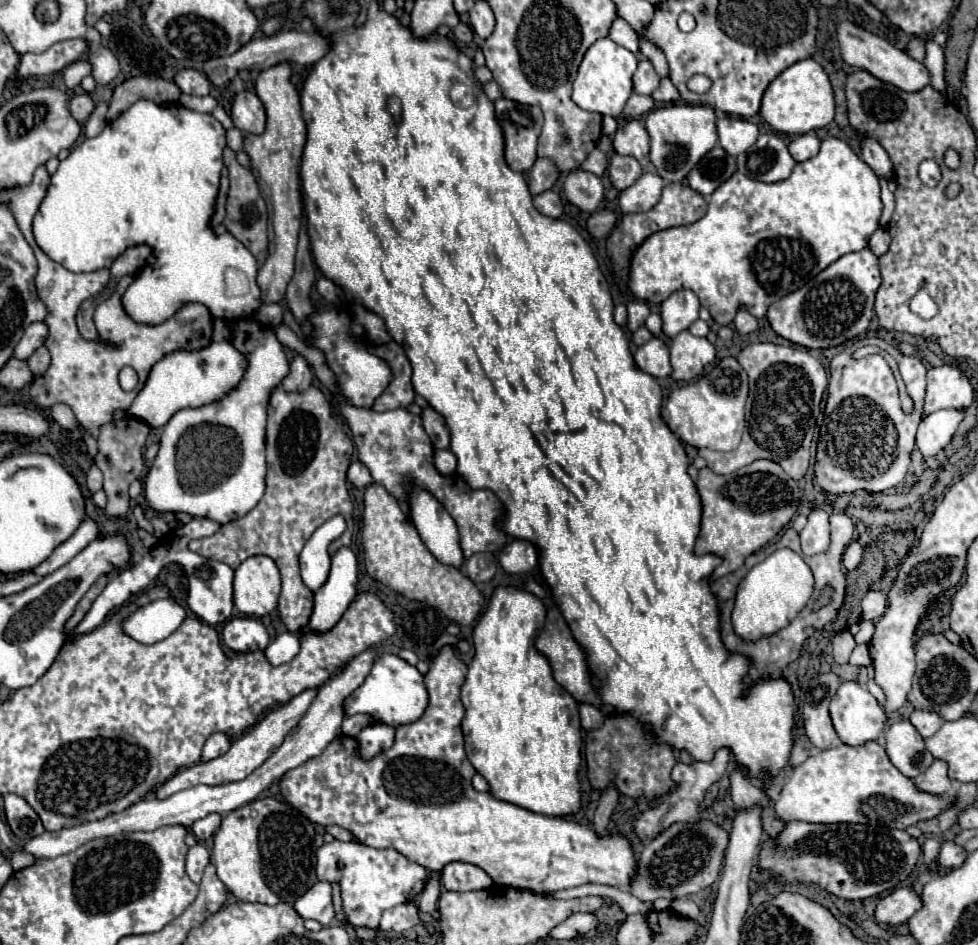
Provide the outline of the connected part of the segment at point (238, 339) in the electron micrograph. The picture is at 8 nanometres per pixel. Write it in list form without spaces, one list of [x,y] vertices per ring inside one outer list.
[[[240,319],[230,323],[232,339],[230,343],[246,359],[262,359],[262,373],[244,373],[238,387],[234,387],[226,397],[196,409],[180,409],[164,425],[160,435],[160,449],[150,467],[144,483],[144,493],[154,511],[160,513],[188,513],[192,517],[208,517],[220,525],[244,517],[264,495],[266,477],[266,457],[264,457],[264,437],[266,437],[266,409],[272,391],[282,385],[282,379],[290,371],[288,357],[282,343],[276,339],[274,331],[260,325],[256,319]]]

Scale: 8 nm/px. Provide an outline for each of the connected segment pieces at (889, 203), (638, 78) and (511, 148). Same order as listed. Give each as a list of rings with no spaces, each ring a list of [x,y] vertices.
[[[882,179],[882,203],[884,203],[884,211],[882,211],[882,217],[880,217],[880,227],[886,227],[892,213],[894,213],[894,195],[888,191],[886,187],[886,179]]]
[[[642,57],[634,73],[634,91],[638,95],[650,95],[658,87],[658,83],[660,83],[660,77],[656,75],[652,63],[646,57]]]
[[[496,99],[496,119],[506,139],[506,161],[512,171],[530,171],[536,161],[536,143],[542,131],[542,111],[510,99]]]

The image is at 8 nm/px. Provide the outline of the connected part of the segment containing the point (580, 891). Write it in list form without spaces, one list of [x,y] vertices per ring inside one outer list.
[[[580,885],[580,887],[572,887],[572,889],[564,889],[564,891],[552,893],[550,897],[572,899],[572,897],[586,897],[586,895],[602,895],[602,897],[614,899],[626,915],[648,913],[648,911],[652,911],[652,903],[644,903],[644,901],[640,901],[640,899],[634,897],[628,889],[608,887],[608,885]]]

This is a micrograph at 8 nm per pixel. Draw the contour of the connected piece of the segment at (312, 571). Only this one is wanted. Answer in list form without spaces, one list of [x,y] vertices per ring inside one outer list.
[[[336,515],[322,523],[306,541],[300,553],[300,577],[308,589],[316,591],[326,582],[330,571],[328,545],[332,543],[332,539],[338,539],[344,531],[346,521],[342,515]]]

